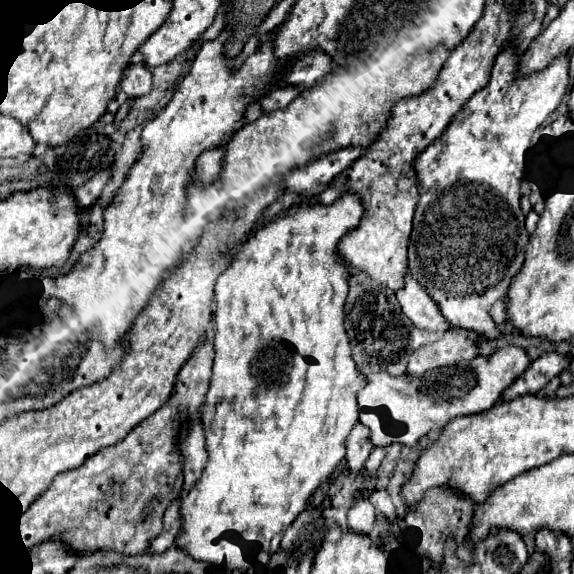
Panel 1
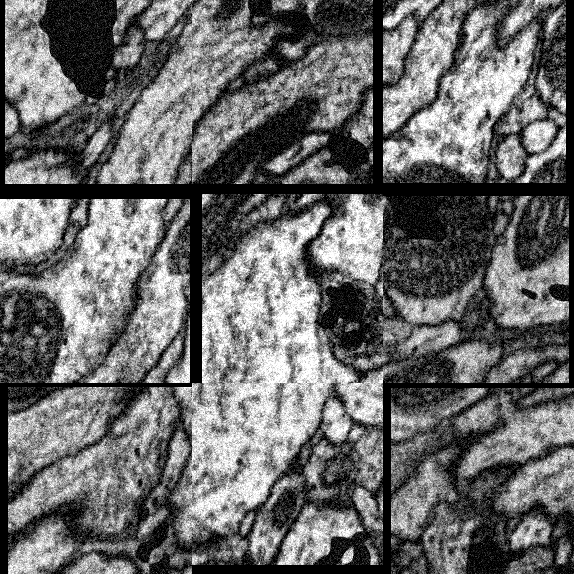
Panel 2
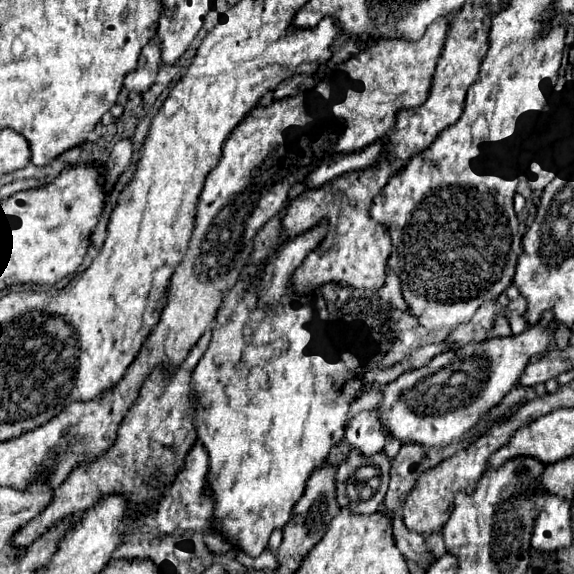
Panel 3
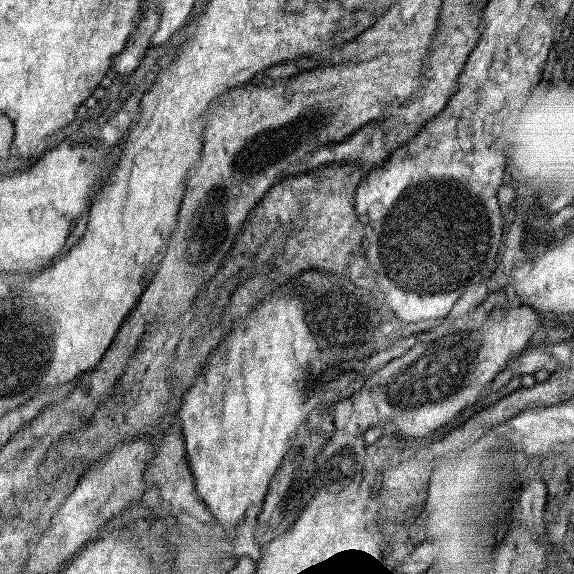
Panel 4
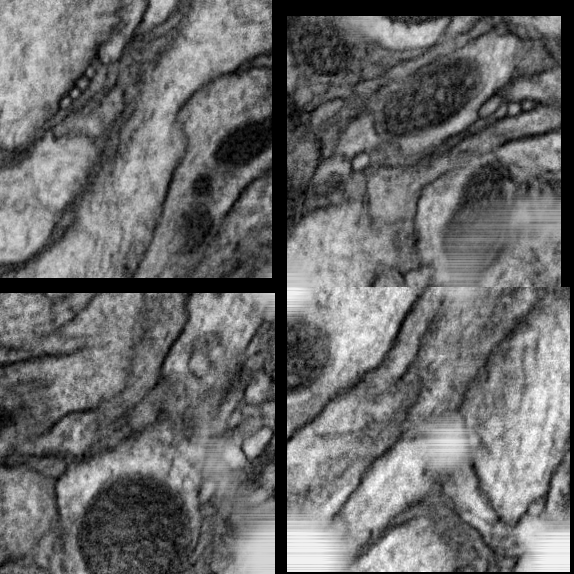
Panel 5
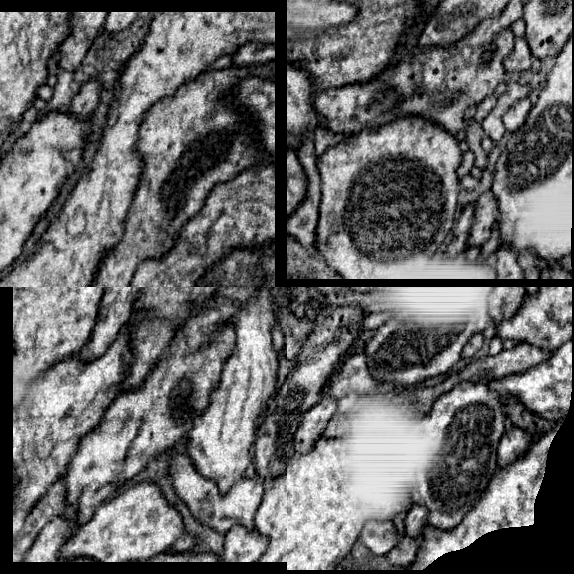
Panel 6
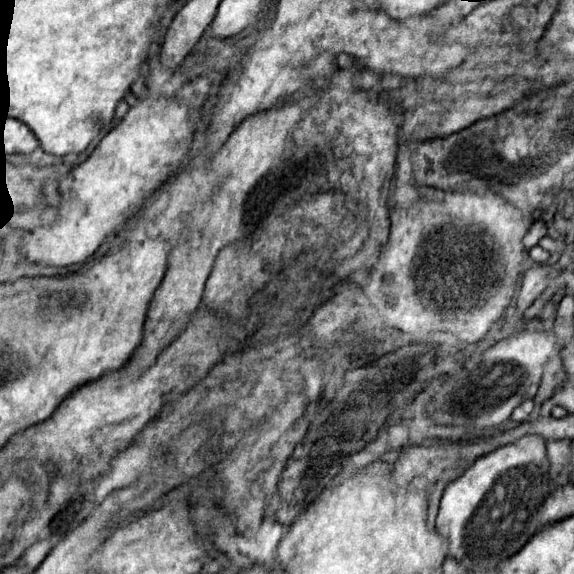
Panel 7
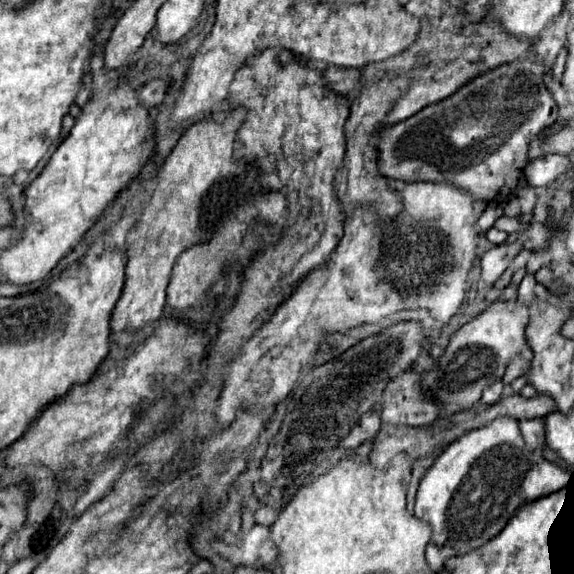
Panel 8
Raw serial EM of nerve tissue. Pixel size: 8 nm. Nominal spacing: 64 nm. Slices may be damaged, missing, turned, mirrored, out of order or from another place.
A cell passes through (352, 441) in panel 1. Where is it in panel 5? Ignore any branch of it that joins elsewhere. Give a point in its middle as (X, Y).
(361, 137)

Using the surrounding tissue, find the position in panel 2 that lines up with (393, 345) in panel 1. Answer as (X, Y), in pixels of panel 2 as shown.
(375, 340)

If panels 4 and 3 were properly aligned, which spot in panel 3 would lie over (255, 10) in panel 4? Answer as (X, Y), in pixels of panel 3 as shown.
(268, 23)

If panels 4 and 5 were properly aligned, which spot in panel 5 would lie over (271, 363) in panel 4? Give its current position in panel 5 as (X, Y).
(553, 361)

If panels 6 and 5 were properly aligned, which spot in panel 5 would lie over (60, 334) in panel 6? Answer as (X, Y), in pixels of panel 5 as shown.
(360, 353)

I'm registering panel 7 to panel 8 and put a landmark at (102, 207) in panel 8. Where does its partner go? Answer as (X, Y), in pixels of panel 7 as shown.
(148, 194)

